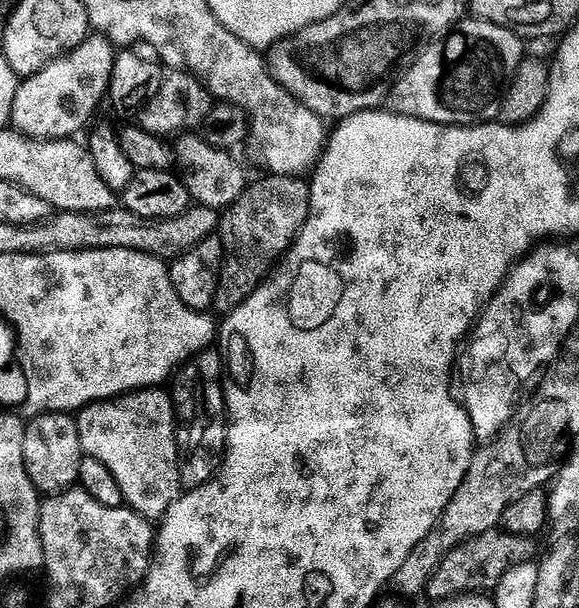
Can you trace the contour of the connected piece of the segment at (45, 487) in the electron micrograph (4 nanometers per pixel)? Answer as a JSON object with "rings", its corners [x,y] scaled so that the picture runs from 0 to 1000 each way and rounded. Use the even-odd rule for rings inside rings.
{"rings":[[[119,679],[59,683],[45,694],[40,719],[43,776],[60,804],[83,817],[121,806],[136,789],[136,765],[143,753],[133,691]]]}

